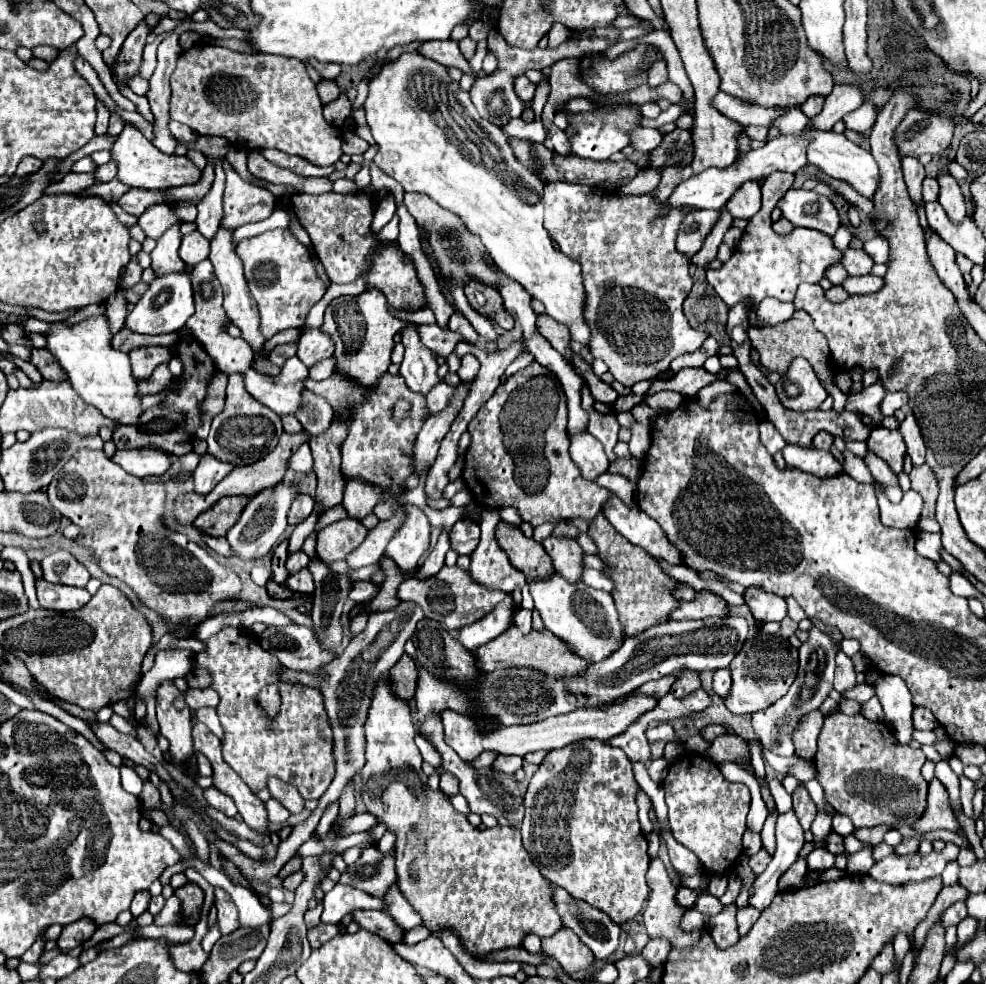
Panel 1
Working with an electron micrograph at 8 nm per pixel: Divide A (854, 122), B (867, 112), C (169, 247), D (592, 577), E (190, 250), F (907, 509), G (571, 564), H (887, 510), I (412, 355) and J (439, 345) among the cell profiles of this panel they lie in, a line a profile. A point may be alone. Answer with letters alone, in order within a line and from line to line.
A B
C
D
E
F H
G
I
J

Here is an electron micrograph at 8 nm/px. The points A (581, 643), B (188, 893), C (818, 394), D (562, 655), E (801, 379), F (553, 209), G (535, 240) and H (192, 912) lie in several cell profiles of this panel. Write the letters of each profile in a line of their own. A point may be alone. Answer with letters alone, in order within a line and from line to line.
A
B H
C E
D
F
G

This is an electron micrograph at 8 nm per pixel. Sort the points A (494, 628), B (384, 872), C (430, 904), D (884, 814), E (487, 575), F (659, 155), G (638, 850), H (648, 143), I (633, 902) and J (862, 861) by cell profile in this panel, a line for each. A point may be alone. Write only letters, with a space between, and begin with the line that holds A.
A
B
C
D
E
F
G I
H
J

